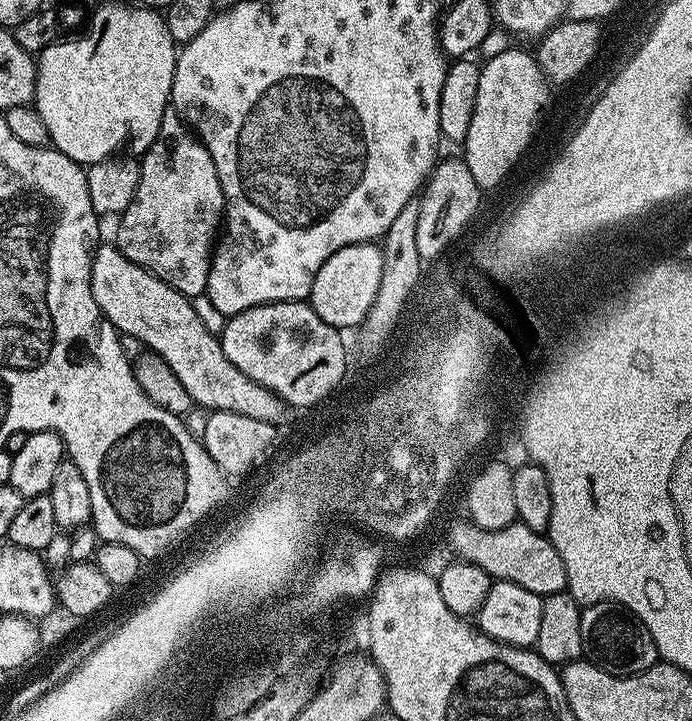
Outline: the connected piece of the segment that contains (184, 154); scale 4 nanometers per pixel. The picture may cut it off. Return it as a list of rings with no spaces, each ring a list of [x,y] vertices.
[[[170,106],[164,111],[154,142],[139,157],[139,161],[138,186],[134,190],[130,206],[119,217],[120,229],[116,232],[114,243],[126,259],[142,266],[184,296],[203,296],[208,291],[214,241],[226,216],[218,170],[214,170],[214,158],[210,158],[199,136],[184,123],[181,116],[176,115],[176,109]]]

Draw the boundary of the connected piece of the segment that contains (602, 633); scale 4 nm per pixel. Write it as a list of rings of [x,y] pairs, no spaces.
[[[613,600],[589,604],[580,617],[584,656],[611,676],[637,676],[658,662],[650,630],[625,604],[615,604]]]

